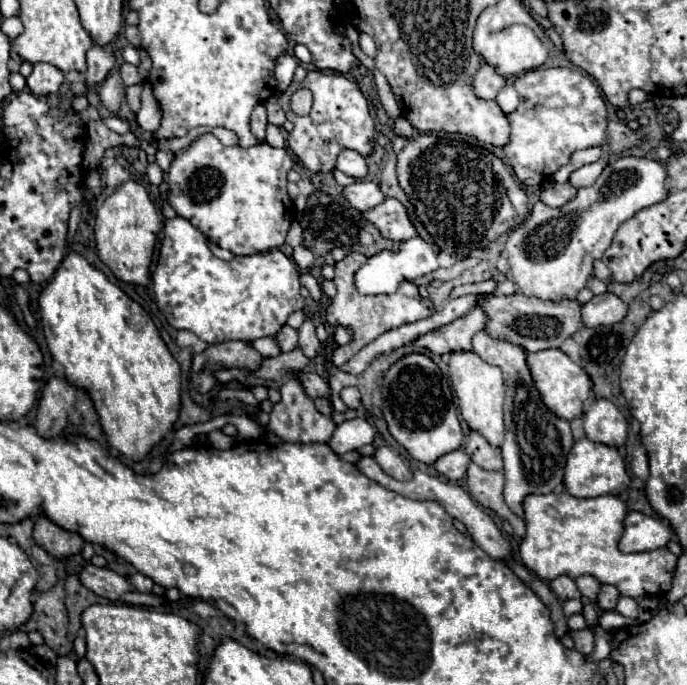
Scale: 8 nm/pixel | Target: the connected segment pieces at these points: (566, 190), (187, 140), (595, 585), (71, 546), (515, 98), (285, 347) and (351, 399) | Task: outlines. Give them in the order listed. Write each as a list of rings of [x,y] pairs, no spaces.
[[[565,182],[565,184],[553,184],[549,190],[543,190],[541,192],[541,200],[547,204],[547,206],[551,206],[551,208],[561,208],[561,206],[565,206],[569,200],[573,200],[577,196],[577,190],[569,184],[569,182]]]
[[[191,128],[183,138],[169,138],[169,140],[165,140],[165,142],[161,142],[161,148],[169,150],[169,152],[179,152],[179,150],[187,148],[197,136],[201,136],[201,134],[205,134],[205,132],[207,132],[207,128]]]
[[[579,576],[579,578],[575,580],[575,584],[577,584],[577,588],[579,588],[581,596],[589,598],[591,602],[595,602],[595,600],[597,600],[597,594],[599,594],[601,584],[599,584],[593,576]]]
[[[39,516],[35,520],[33,540],[37,546],[41,546],[53,558],[69,558],[73,554],[79,554],[83,548],[81,536],[77,536],[73,532],[65,532],[63,528],[57,528],[45,516]]]
[[[507,84],[507,86],[499,92],[499,96],[497,96],[495,100],[497,100],[497,104],[501,106],[501,110],[503,110],[505,114],[515,112],[517,106],[519,106],[519,94],[517,94],[517,90],[515,90],[513,84]]]
[[[291,326],[281,328],[281,332],[275,338],[277,338],[277,344],[281,346],[281,352],[291,352],[293,348],[297,348],[297,330]]]
[[[349,386],[349,388],[343,388],[343,390],[341,390],[341,400],[343,400],[349,408],[355,410],[355,408],[361,404],[359,390],[357,390],[357,388],[351,388],[351,386]]]

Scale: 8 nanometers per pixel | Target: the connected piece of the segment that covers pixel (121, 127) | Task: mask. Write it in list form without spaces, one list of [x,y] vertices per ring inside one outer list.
[[[109,116],[109,118],[105,118],[103,122],[105,122],[105,126],[107,126],[109,130],[113,130],[113,132],[117,132],[117,134],[127,134],[127,132],[131,130],[131,124],[129,124],[127,120],[117,118],[117,116]]]

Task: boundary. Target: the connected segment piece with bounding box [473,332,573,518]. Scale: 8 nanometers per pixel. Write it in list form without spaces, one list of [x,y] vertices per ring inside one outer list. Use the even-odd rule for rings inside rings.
[[[479,332],[473,338],[473,350],[489,364],[497,364],[503,372],[507,388],[507,412],[505,412],[505,442],[501,444],[505,462],[505,502],[523,518],[523,500],[529,494],[549,494],[557,484],[563,482],[563,470],[567,454],[573,446],[573,436],[567,420],[557,418],[543,402],[531,380],[527,368],[527,352],[523,346],[513,344],[505,338],[493,338],[487,332]]]

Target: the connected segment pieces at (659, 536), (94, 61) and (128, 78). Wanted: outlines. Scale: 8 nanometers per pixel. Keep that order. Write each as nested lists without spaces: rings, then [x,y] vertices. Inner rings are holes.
[[[629,512],[625,518],[625,532],[619,542],[623,552],[645,552],[661,548],[671,538],[671,526],[663,518],[645,516],[641,512]]]
[[[93,44],[87,50],[87,84],[97,84],[105,80],[109,70],[115,66],[115,54],[109,46]]]
[[[123,64],[123,66],[121,66],[121,78],[123,78],[123,84],[125,84],[125,86],[141,84],[141,78],[139,78],[137,68],[131,66],[131,64]]]

